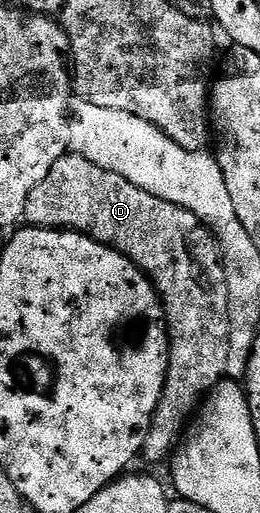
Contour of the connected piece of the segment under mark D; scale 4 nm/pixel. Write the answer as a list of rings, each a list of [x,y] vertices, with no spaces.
[[[67,153],[62,159],[55,161],[55,165],[51,165],[51,173],[47,173],[47,177],[43,177],[43,181],[39,181],[39,185],[35,185],[35,189],[31,189],[31,197],[27,197],[27,205],[25,206],[24,222],[30,227],[52,227],[55,231],[78,231],[81,235],[91,237],[95,241],[126,255],[153,283],[153,288],[156,289],[157,295],[161,299],[161,306],[165,309],[165,324],[169,326],[169,368],[161,400],[155,409],[151,425],[147,429],[147,437],[143,441],[141,455],[149,463],[161,463],[164,459],[166,462],[180,444],[203,400],[216,383],[220,383],[222,379],[226,378],[227,349],[229,348],[229,290],[227,289],[225,261],[221,259],[221,245],[216,235],[206,223],[199,221],[199,217],[195,217],[195,213],[191,213],[179,205],[171,205],[171,201],[163,201],[159,197],[139,189],[139,185],[131,185],[131,181],[127,181],[127,177],[119,177],[119,173],[103,169],[99,165],[87,161],[87,157],[72,153]]]

